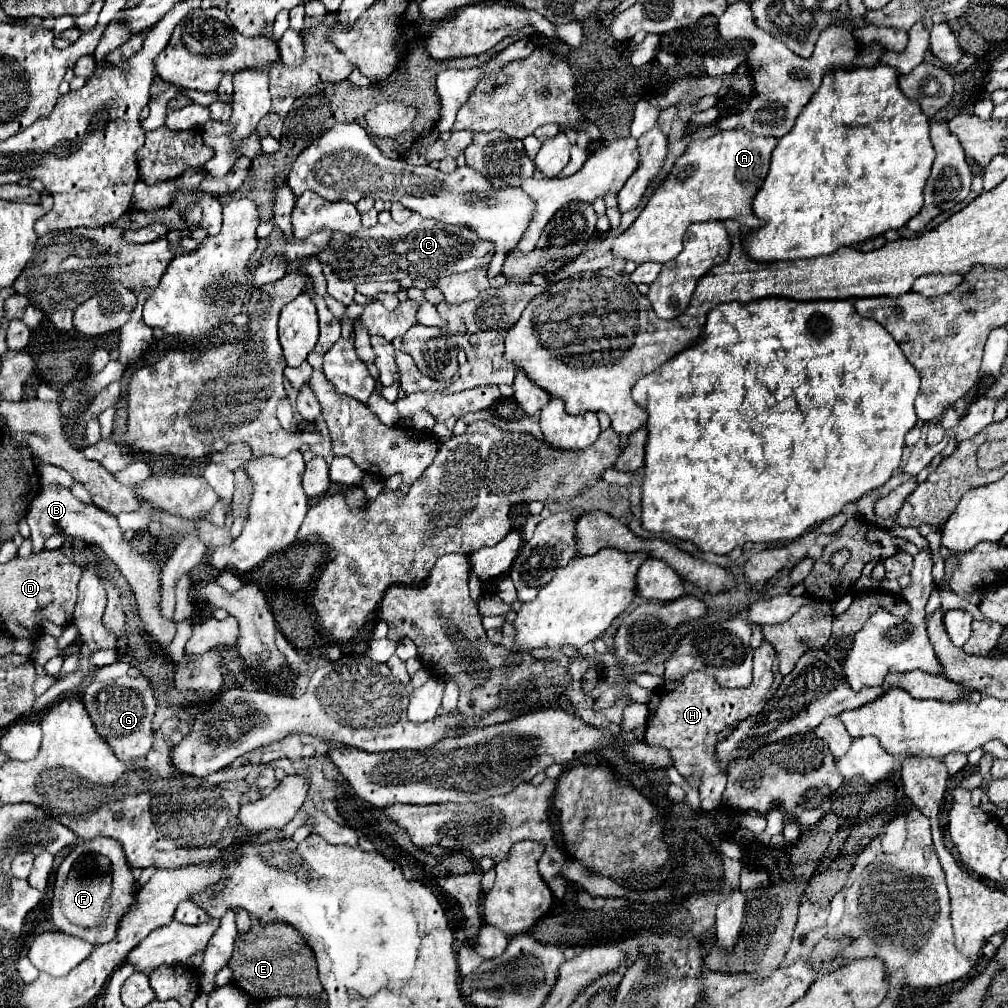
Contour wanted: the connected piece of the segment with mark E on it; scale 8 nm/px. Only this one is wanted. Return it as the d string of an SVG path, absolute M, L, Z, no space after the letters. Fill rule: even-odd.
M253 917L251 929L235 937L235 949L227 965L233 971L233 983L247 991L253 999L267 999L275 995L313 995L317 997L323 987L317 975L317 963L311 947L289 923L273 921L261 923Z

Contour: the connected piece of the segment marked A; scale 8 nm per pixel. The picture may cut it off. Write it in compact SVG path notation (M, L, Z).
M729 129L729 131L717 131L709 139L697 139L691 141L683 155L677 157L675 165L671 167L669 175L659 183L655 193L651 195L649 203L641 211L641 215L633 221L633 225L623 231L619 237L613 239L613 255L621 259L635 261L637 265L643 265L647 261L659 261L667 263L673 257L677 257L683 249L683 235L685 229L691 223L697 221L715 221L715 219L735 219L741 223L741 227L755 229L761 225L761 221L751 211L751 199L759 191L767 171L769 171L769 159L771 151L775 149L777 139L773 137L757 137L745 129Z

